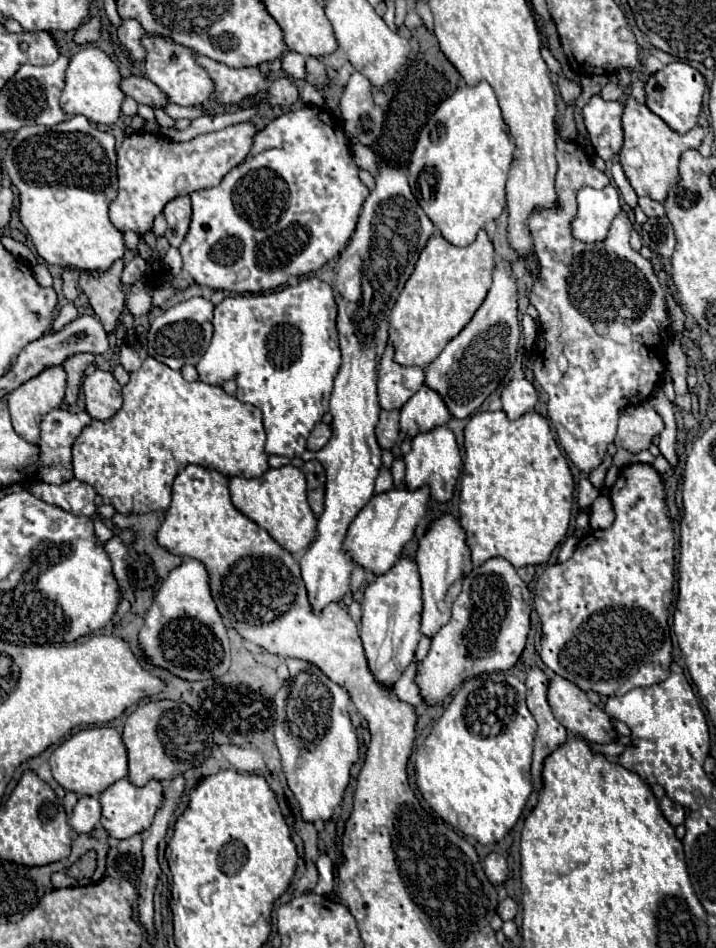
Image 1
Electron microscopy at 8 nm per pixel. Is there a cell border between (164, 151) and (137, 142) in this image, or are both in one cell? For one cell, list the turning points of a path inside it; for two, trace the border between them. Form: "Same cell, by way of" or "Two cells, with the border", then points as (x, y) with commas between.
Same cell, by way of (153, 144)

